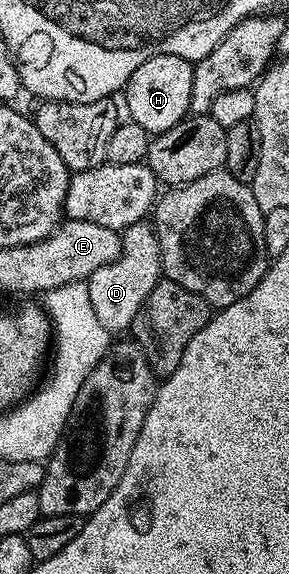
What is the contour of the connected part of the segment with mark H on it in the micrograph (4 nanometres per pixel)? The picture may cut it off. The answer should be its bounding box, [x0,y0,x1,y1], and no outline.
[125,54,194,136]

